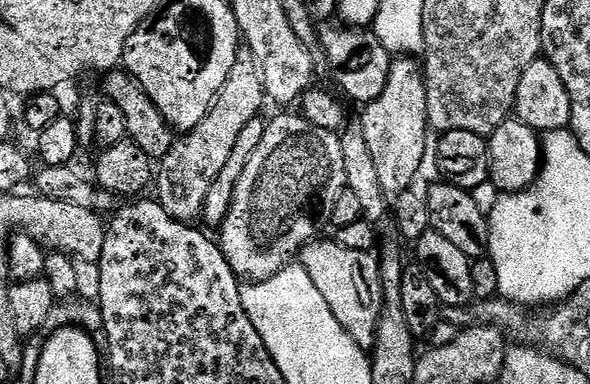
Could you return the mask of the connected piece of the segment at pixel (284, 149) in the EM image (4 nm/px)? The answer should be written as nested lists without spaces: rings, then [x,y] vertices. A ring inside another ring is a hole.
[[[299,113],[269,118],[262,133],[262,142],[254,153],[250,153],[246,169],[242,169],[238,185],[234,185],[230,211],[218,228],[220,252],[236,278],[248,283],[261,283],[289,266],[299,256],[300,250],[321,234],[320,222],[331,216],[338,193],[345,189],[346,165],[342,165],[342,145],[337,132],[322,129],[306,121]]]

